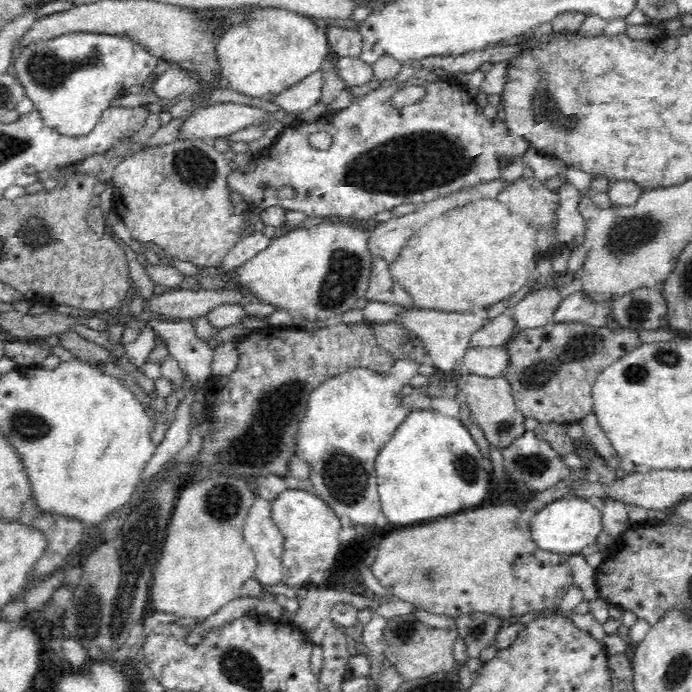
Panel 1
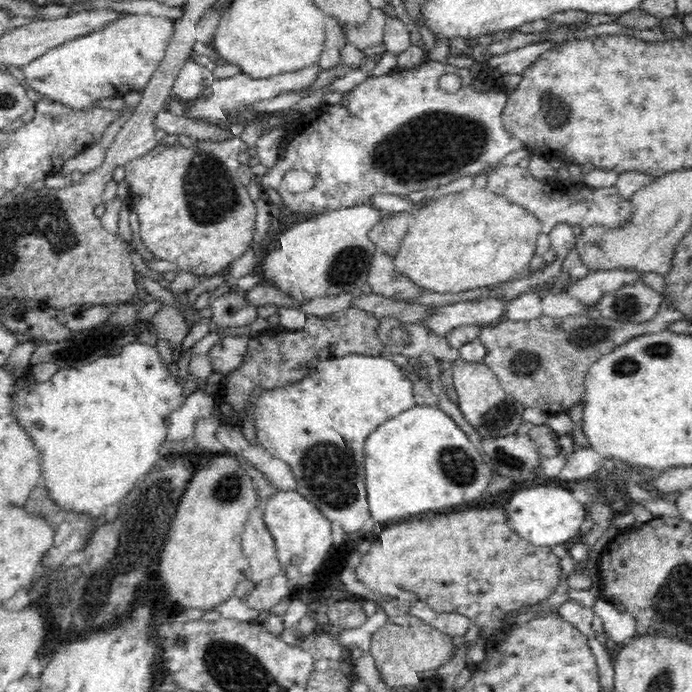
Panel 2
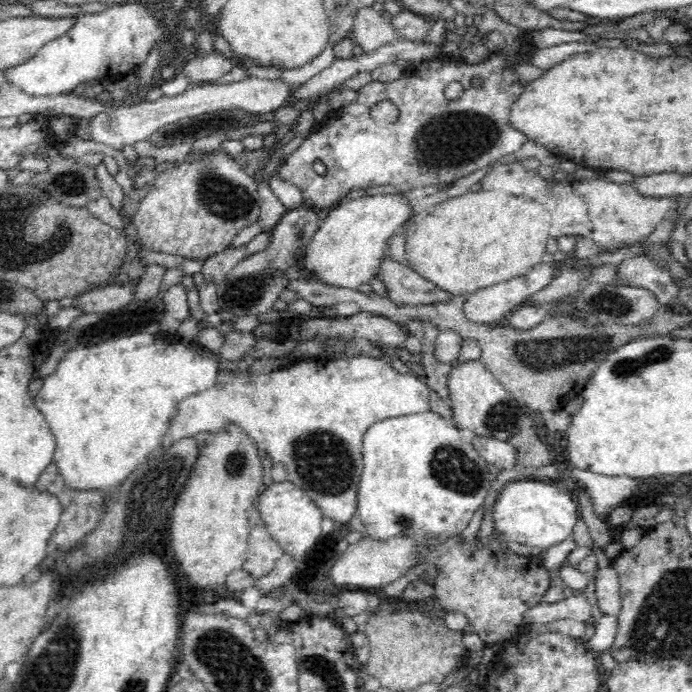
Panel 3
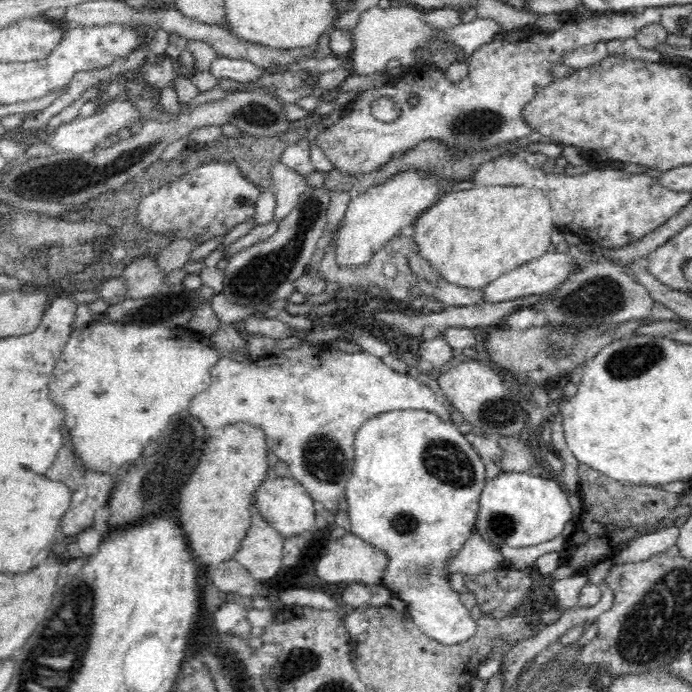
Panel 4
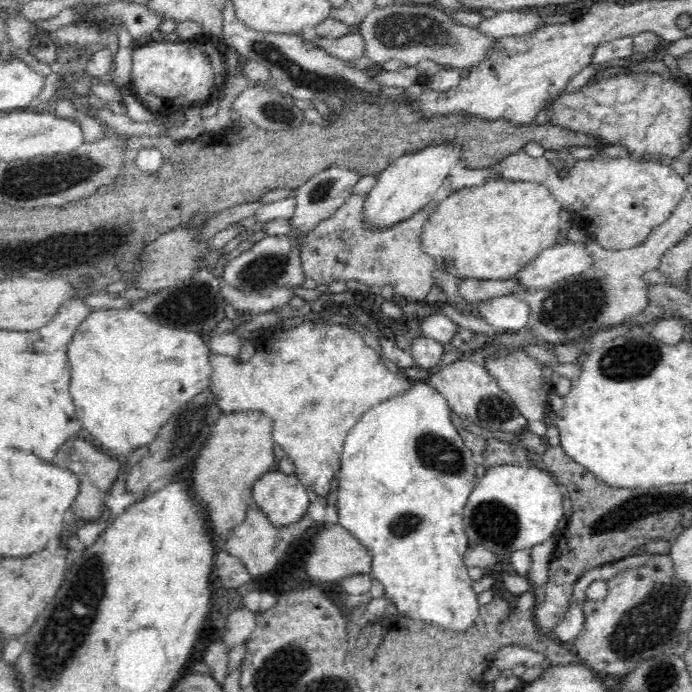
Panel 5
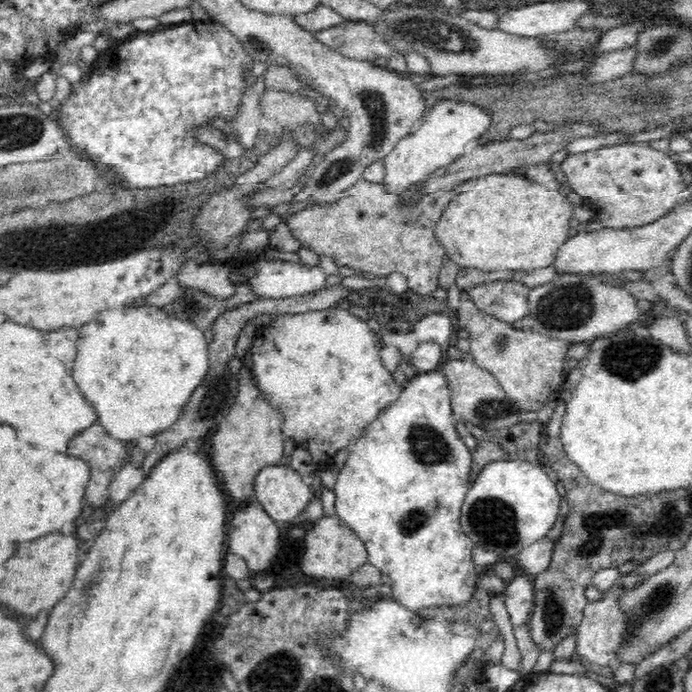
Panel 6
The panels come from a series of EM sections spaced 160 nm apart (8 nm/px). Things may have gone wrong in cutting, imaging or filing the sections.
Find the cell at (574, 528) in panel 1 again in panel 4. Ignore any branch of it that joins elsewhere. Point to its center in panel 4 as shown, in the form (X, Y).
(518, 509)

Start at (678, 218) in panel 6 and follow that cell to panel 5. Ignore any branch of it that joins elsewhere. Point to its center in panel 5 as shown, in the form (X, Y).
(566, 259)

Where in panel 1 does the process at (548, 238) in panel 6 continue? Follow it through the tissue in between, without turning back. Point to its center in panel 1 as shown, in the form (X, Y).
(470, 259)

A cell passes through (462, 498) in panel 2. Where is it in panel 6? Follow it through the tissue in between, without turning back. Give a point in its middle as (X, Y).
(402, 489)

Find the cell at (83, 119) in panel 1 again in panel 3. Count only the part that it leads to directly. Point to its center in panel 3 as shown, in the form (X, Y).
(108, 46)

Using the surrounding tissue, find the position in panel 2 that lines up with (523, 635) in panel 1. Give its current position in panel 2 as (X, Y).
(515, 630)

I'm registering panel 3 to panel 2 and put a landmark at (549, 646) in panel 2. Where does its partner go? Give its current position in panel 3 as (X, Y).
(551, 652)

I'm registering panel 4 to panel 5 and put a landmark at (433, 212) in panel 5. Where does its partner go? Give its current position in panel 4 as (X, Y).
(433, 212)

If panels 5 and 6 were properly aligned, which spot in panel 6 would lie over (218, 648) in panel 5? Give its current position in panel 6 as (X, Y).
(223, 648)

